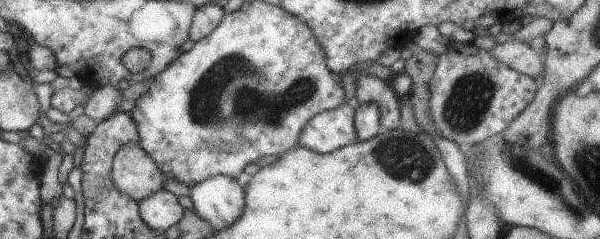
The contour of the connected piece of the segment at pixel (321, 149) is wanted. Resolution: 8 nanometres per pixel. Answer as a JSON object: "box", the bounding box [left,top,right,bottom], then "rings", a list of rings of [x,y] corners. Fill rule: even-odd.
{"box":[298,101,355,153],"rings":[[[342,101],[337,107],[319,112],[300,129],[298,144],[317,153],[329,153],[355,141],[355,108]]]}

